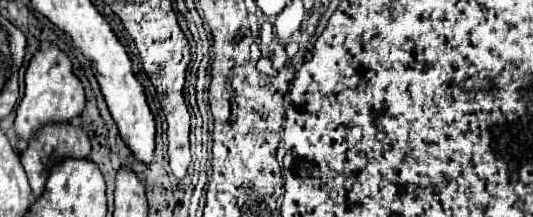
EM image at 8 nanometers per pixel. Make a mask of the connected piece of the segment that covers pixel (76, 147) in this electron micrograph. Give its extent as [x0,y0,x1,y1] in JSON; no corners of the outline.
[20,127,90,199]

